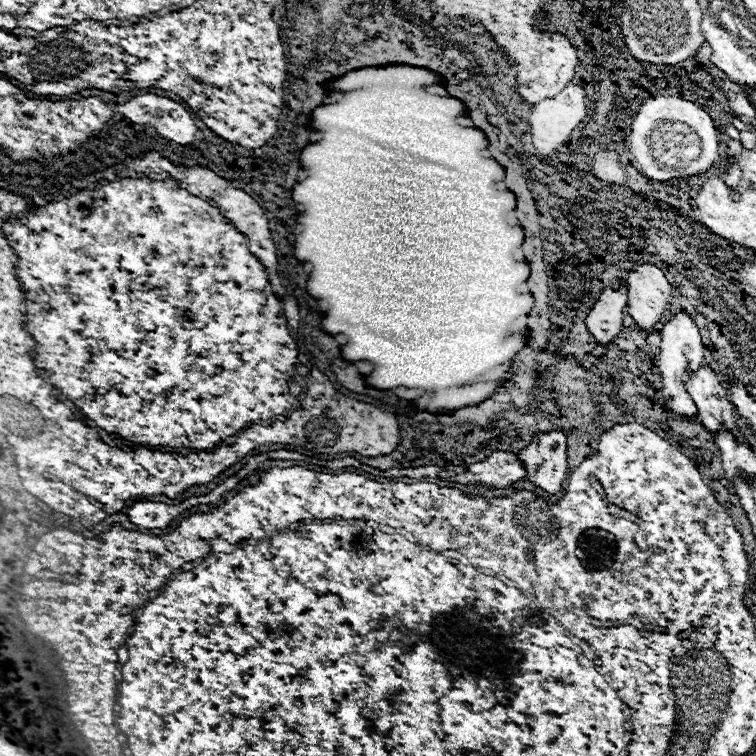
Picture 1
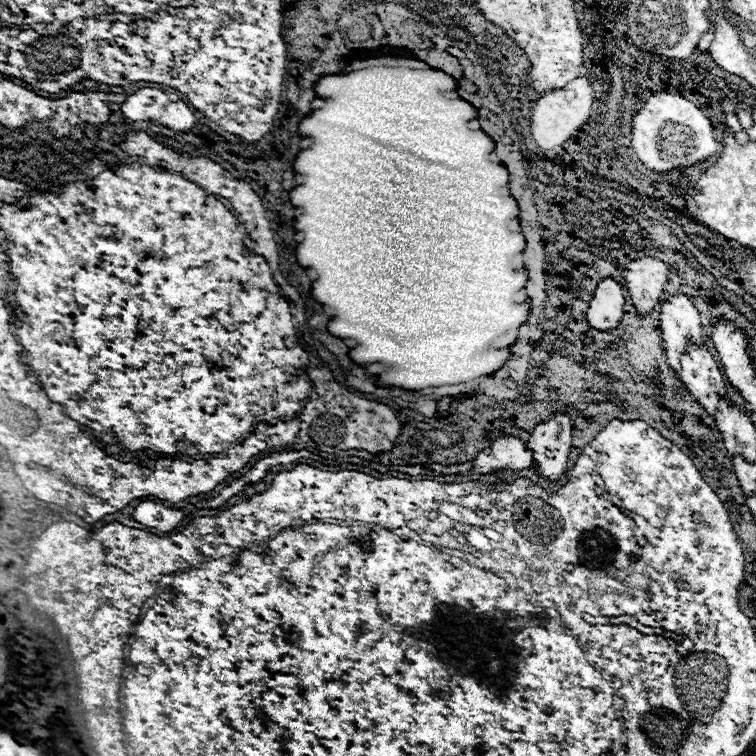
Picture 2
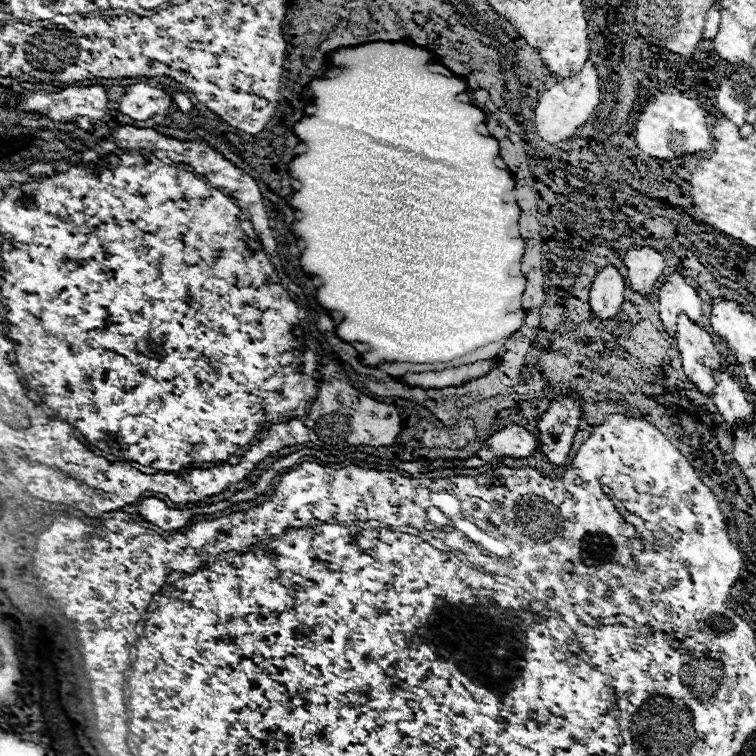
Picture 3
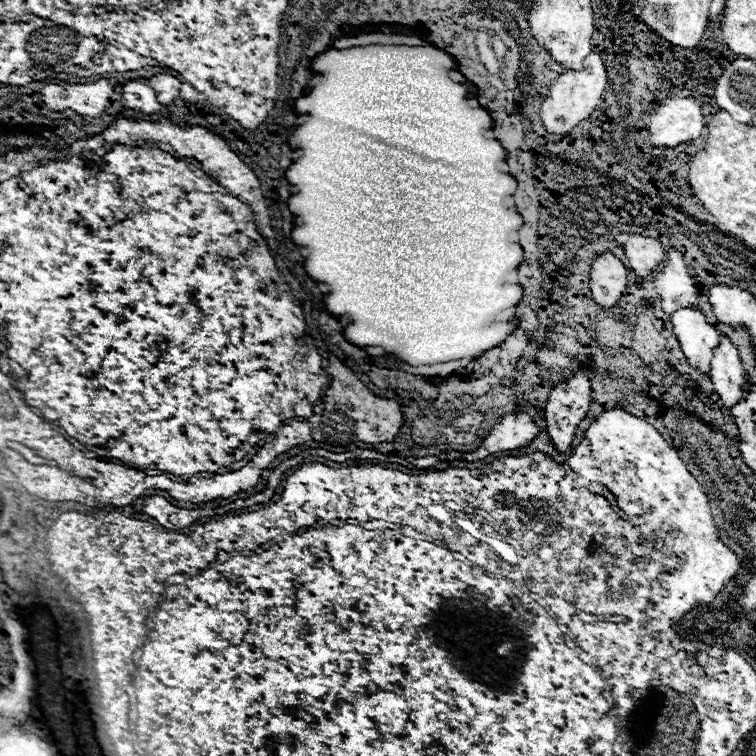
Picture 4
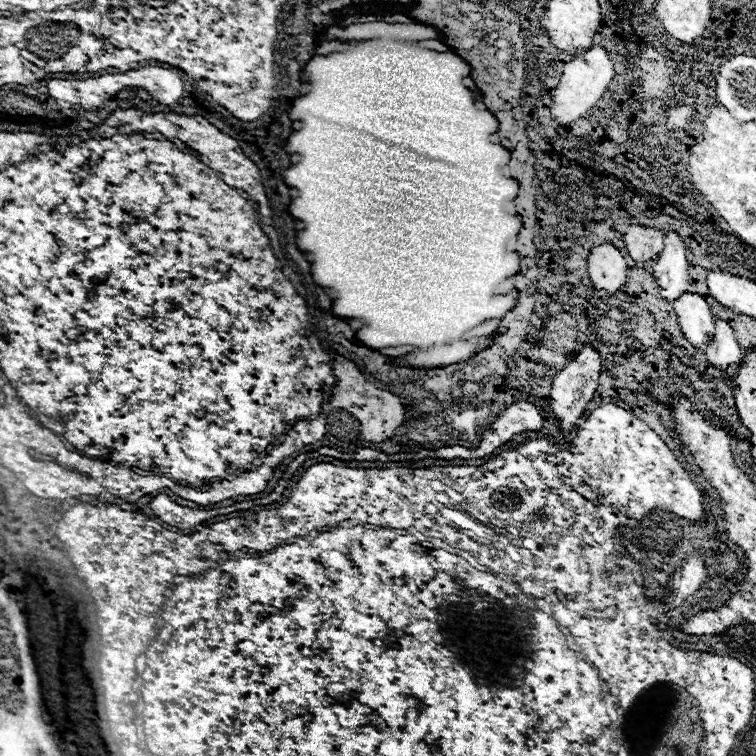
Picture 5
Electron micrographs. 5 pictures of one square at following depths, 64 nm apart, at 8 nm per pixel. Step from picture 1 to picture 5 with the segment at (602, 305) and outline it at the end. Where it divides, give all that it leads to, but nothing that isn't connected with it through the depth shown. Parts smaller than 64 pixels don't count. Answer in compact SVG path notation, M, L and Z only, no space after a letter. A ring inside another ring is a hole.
M610 240L594 246L588 254L588 272L596 288L610 292L618 290L626 282L626 270L624 254Z

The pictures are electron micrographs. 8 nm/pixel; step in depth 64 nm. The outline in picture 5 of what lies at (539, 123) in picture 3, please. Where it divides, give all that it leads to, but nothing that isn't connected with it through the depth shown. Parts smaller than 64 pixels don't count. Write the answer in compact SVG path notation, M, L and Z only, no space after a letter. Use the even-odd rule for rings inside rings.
M592 46L584 54L574 56L564 66L564 72L562 72L560 84L554 94L554 102L552 102L552 116L562 124L568 124L568 122L574 122L576 118L580 118L584 112L588 112L598 102L598 98L602 98L602 94L608 88L614 74L616 74L614 62L610 60L608 54L600 54L600 46Z

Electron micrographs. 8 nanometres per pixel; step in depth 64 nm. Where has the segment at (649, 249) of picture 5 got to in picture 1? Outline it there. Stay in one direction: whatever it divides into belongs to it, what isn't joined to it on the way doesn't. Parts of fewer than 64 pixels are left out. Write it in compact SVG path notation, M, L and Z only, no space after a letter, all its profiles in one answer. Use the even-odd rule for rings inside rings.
M638 264L626 274L628 308L632 318L644 330L652 330L668 314L672 288L664 270L656 264Z

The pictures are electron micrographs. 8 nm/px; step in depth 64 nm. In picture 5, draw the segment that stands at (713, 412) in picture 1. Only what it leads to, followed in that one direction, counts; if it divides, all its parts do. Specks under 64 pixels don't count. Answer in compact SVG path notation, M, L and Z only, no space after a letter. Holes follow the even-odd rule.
M684 292L674 302L674 312L684 336L698 348L706 346L706 334L714 332L710 304L696 292Z

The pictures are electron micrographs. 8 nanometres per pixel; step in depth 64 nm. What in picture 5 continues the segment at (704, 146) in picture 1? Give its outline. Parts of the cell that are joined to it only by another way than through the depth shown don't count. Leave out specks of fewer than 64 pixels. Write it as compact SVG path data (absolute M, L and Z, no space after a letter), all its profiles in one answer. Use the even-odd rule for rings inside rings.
M676 106L666 112L666 126L674 130L682 130L688 124L688 118L692 116L692 110L688 106Z

